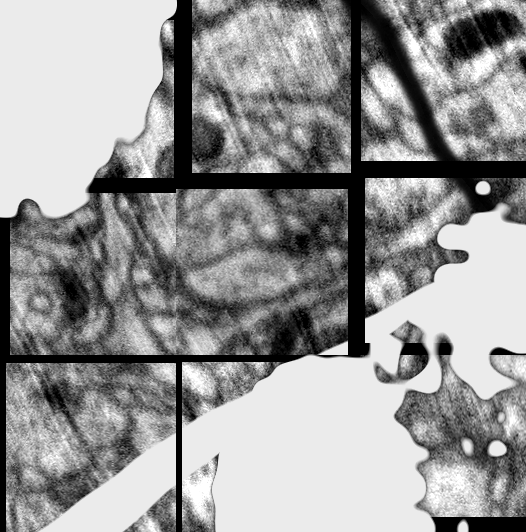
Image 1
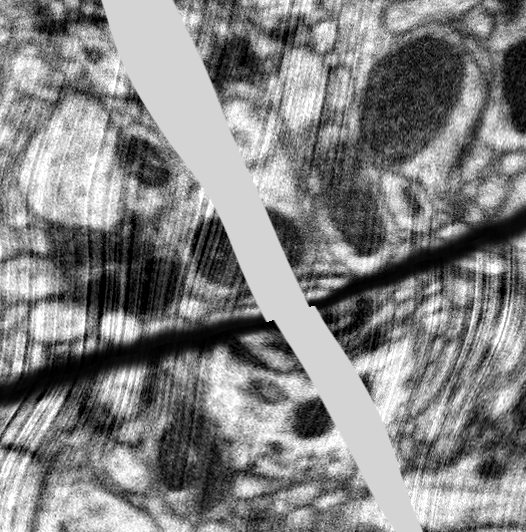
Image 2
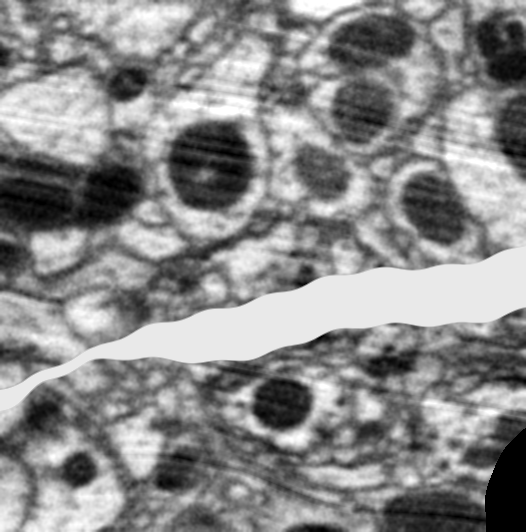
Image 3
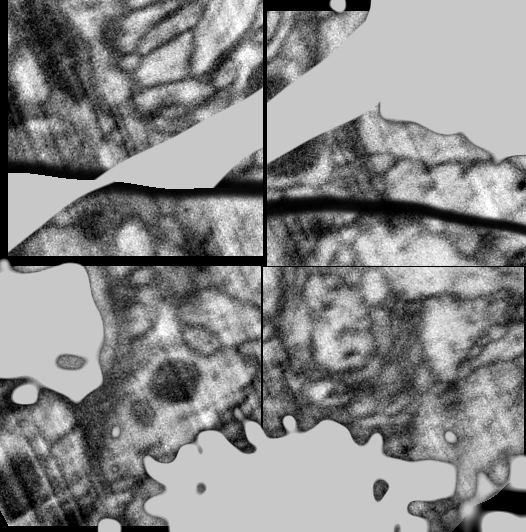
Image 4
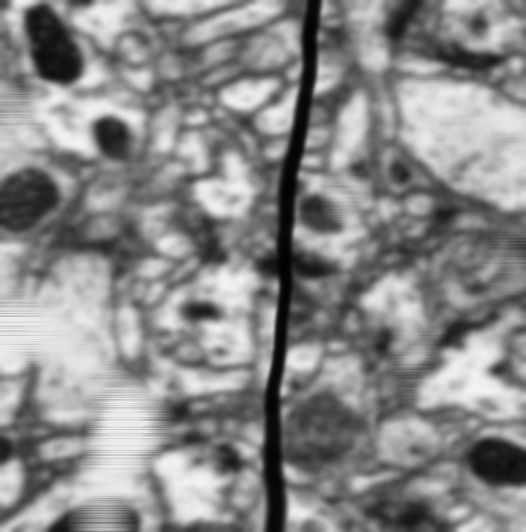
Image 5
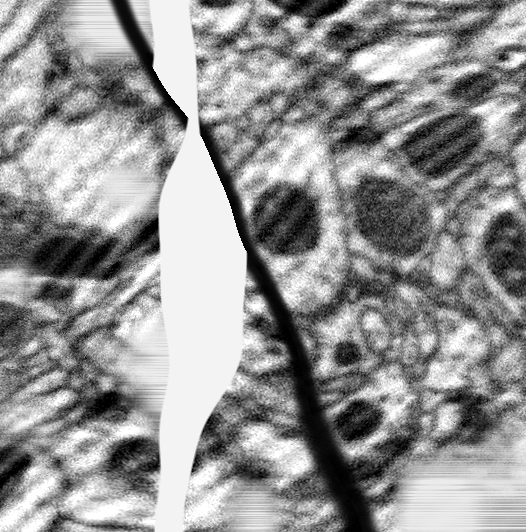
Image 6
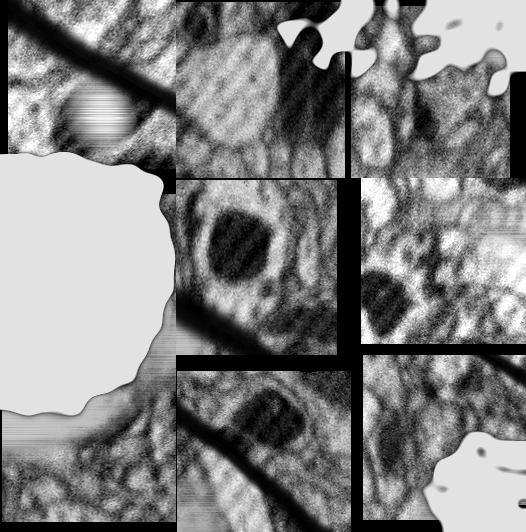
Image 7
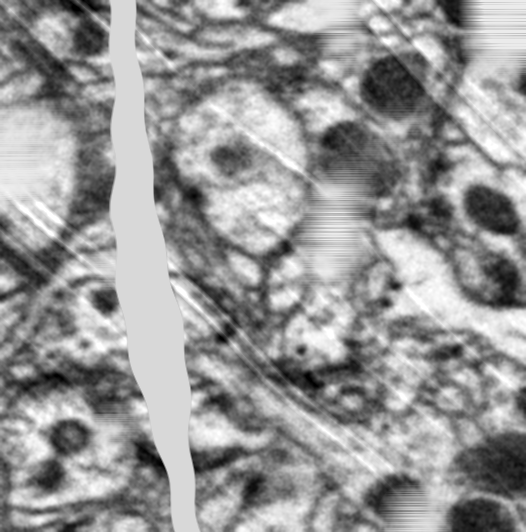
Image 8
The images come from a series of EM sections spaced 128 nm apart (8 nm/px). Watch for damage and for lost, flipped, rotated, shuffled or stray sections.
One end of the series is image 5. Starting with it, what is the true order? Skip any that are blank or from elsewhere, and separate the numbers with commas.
5, 1, 4, 8, 6, 3, 7, 2

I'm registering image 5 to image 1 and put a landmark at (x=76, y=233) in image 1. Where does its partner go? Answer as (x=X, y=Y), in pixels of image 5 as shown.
(x=231, y=472)

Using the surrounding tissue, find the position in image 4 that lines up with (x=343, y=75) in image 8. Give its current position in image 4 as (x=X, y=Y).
(x=229, y=98)

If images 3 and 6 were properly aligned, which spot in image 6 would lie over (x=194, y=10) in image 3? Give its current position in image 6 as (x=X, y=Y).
(x=272, y=59)

